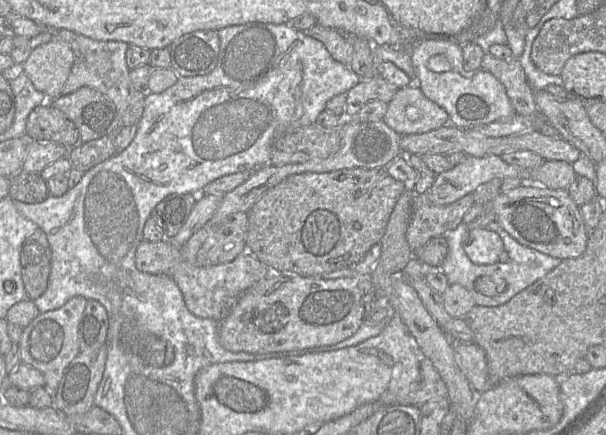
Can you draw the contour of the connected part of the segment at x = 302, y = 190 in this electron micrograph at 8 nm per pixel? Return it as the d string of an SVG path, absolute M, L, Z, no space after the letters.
M349 168L290 175L266 191L248 211L246 249L272 273L293 272L303 277L317 277L353 268L373 245L380 243L390 215L404 193L404 184L391 177L384 168Z

